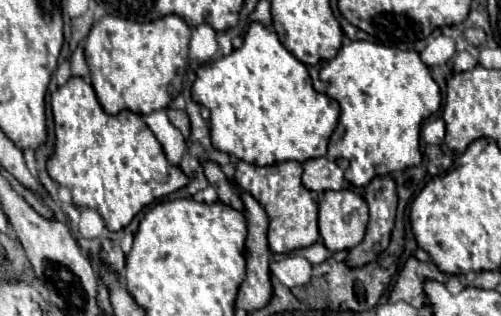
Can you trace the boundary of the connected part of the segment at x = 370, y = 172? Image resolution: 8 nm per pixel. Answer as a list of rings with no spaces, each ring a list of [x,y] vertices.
[[[366,40],[342,46],[332,60],[310,68],[314,90],[340,104],[340,120],[328,144],[328,158],[348,160],[344,178],[364,188],[374,176],[406,170],[422,162],[420,126],[442,102],[438,84],[414,50],[398,50]]]

